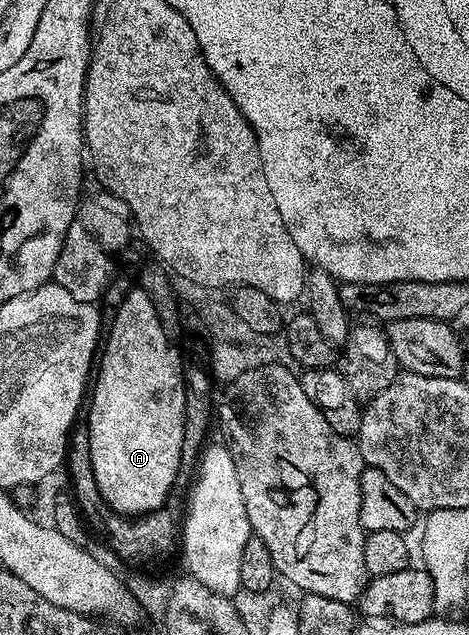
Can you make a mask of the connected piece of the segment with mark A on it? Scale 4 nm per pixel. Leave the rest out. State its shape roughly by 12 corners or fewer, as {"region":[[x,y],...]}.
{"region":[[159,266],[115,308],[86,407],[107,510],[159,511],[186,359]]}

